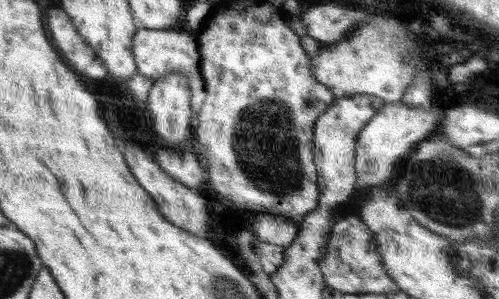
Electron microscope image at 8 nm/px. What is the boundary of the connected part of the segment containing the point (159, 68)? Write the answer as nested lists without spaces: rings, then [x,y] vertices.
[[[139,27],[133,36],[133,57],[137,72],[153,81],[171,72],[185,74],[189,78],[191,109],[195,117],[198,115],[205,101],[206,93],[200,68],[201,52],[199,52],[199,42],[196,36],[187,31],[177,31],[174,28],[157,30]]]

